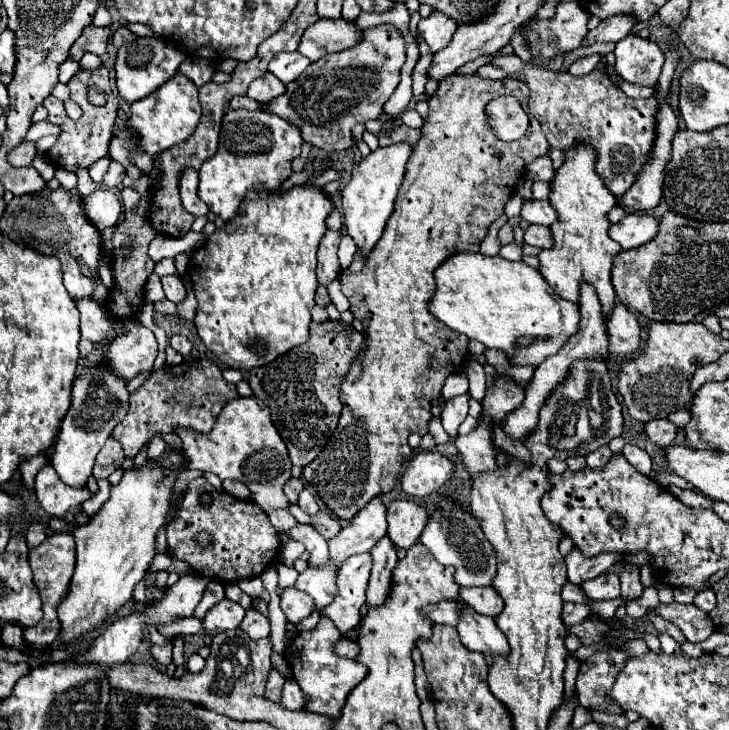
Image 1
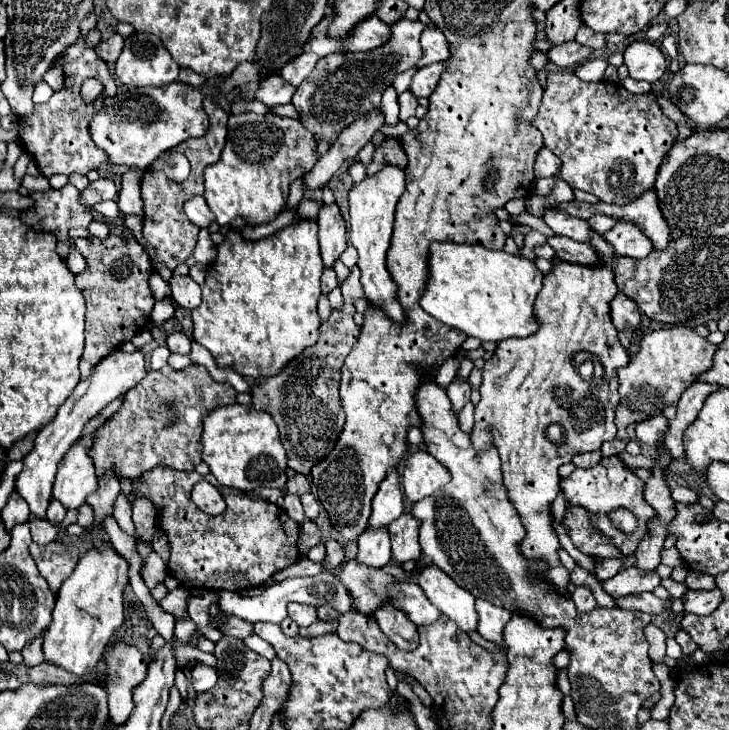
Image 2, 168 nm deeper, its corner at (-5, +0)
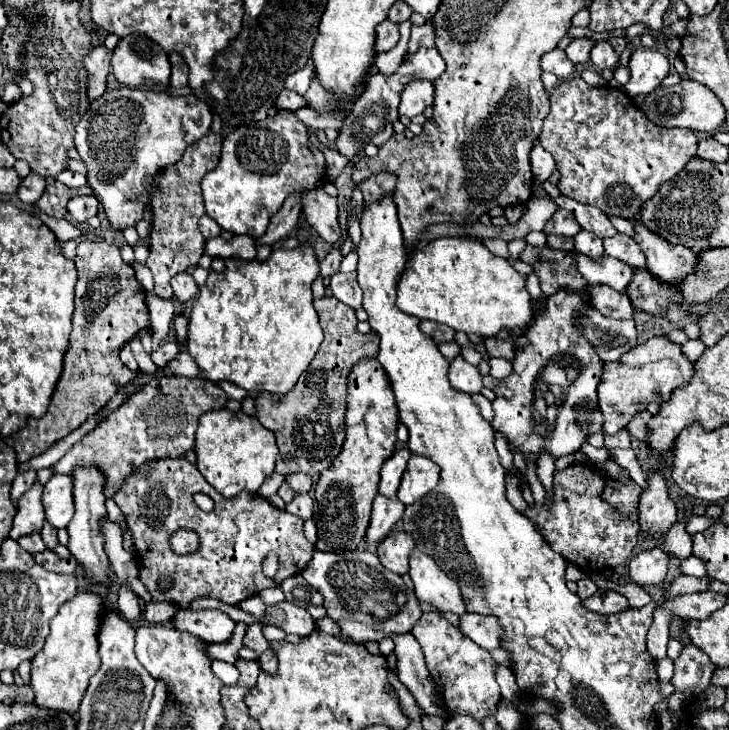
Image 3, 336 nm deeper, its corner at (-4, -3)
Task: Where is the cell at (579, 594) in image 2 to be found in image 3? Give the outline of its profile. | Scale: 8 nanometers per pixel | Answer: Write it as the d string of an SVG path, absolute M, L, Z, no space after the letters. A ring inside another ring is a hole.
M581 578L581 580L577 582L577 586L579 586L577 596L579 596L581 600L585 600L585 598L589 598L589 596L593 596L593 594L597 592L597 584L595 584L591 578Z

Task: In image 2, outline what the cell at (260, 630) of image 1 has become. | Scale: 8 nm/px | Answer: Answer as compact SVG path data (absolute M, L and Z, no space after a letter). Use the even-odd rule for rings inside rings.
M228 619L228 623L222 625L222 633L224 635L232 635L232 637L238 637L238 639L246 639L248 635L252 635L252 625L254 623L244 623L242 619Z

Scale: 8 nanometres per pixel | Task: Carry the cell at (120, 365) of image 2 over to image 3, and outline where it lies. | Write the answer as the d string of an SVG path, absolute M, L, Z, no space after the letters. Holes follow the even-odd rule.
M35 482L33 488L19 498L17 516L15 516L13 528L9 532L9 538L19 540L21 536L35 534L43 528L45 516L43 516L43 506L41 506L41 492L43 492L43 486L39 482Z

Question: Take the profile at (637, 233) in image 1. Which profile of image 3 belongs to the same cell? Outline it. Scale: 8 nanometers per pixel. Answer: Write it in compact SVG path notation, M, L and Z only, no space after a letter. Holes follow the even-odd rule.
M615 234L611 238L605 238L603 246L605 246L607 256L623 260L633 268L643 268L645 266L645 256L639 250L639 244L625 234Z

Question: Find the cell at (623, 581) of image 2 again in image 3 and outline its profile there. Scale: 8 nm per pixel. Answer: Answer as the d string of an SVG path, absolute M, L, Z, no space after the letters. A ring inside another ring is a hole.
M649 548L633 556L629 562L629 576L639 586L661 586L667 574L669 554L663 548Z

